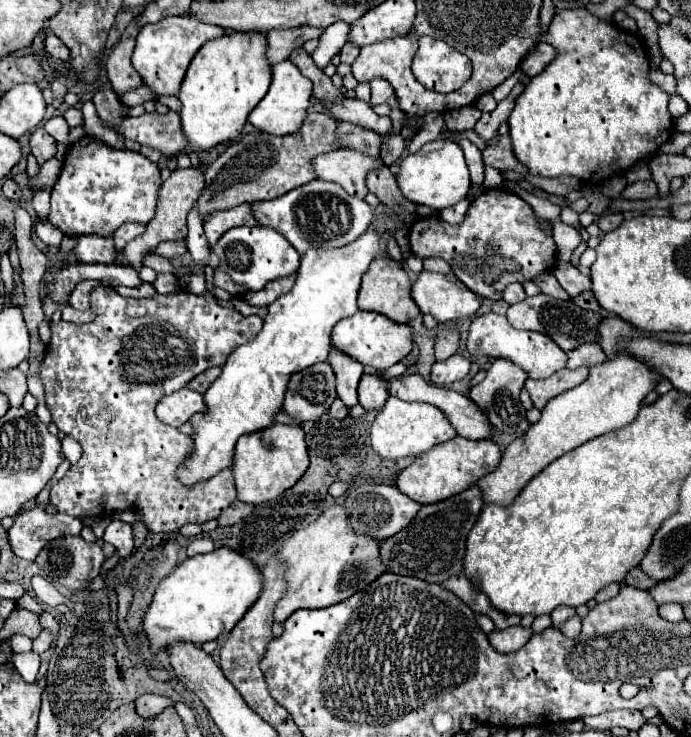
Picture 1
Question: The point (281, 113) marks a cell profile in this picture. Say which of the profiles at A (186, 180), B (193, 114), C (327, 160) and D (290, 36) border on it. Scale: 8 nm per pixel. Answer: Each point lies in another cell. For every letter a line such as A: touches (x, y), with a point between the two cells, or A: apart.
A: apart
B: touches (264, 95)
C: apart
D: touches (280, 61)

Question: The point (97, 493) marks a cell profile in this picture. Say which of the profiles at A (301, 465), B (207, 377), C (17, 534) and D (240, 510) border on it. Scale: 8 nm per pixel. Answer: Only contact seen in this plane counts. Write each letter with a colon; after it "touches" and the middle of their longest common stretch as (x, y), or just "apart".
A: touches (234, 483)
B: touches (202, 372)
C: touches (70, 515)
D: touches (227, 508)

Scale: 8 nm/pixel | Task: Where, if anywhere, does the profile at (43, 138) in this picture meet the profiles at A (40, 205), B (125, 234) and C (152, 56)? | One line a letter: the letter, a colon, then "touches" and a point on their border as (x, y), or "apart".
A: apart
B: apart
C: apart

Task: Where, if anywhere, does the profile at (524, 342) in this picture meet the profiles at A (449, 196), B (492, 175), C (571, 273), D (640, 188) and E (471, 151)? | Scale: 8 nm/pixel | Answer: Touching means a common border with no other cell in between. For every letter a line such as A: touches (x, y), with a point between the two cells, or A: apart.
A: apart
B: apart
C: apart
D: apart
E: apart

